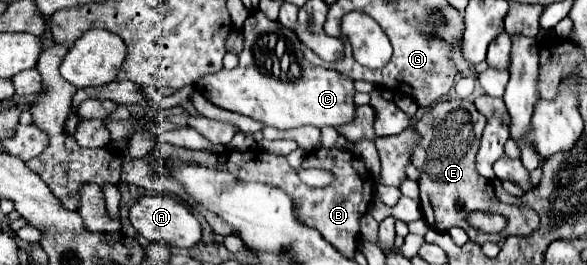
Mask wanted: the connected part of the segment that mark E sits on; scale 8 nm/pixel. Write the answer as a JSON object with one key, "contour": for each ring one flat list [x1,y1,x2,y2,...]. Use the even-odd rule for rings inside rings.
{"contour":[[455,99,455,101,439,101,437,105,433,105,417,123,415,123,417,131,421,133,421,143,413,149,411,155,411,163,419,169,421,179,419,179,419,189,421,189,421,211,423,211,423,219,429,223,429,227,437,229,437,231,449,231,451,227,461,227,467,235,469,241,483,245,487,241,495,241,499,243,501,239,509,237,509,235,529,235,535,227,537,227,537,215,535,211,531,211,527,205,503,205,493,191,493,185,489,183,489,179,481,177,475,169,475,155,479,149,479,141,481,141,481,133,485,127,485,117,475,109,475,105,471,101,465,99],[471,211,489,211,489,213,499,213,505,215,509,225,505,231,497,233,497,235,489,235,489,233,479,233,473,227,469,227,467,223,467,215]]}

